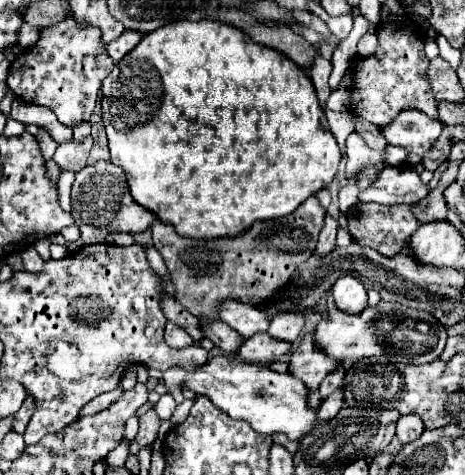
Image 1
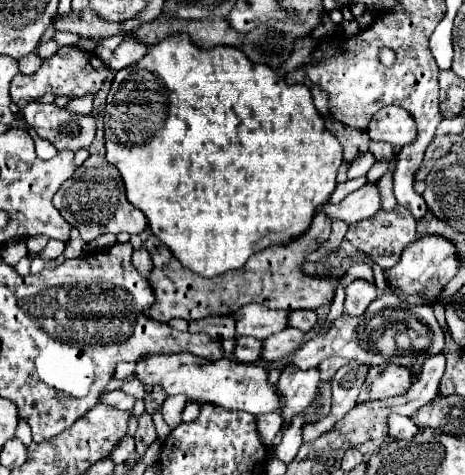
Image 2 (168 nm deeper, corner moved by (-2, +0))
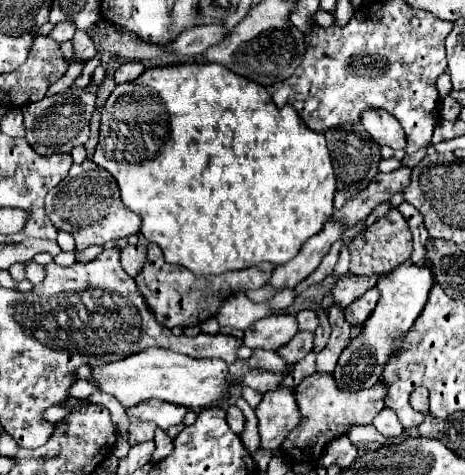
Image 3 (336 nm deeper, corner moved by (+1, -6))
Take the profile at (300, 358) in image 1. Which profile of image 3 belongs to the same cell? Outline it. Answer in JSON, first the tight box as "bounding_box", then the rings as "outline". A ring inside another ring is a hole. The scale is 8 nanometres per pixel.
{"bounding_box":[256,386,300,450],"outline":[[[278,386],[276,390],[266,392],[256,408],[256,416],[260,428],[260,446],[268,450],[280,448],[284,438],[300,422],[294,388]]]}

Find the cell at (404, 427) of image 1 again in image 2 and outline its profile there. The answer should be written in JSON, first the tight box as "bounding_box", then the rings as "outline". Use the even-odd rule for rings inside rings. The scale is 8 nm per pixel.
{"bounding_box":[387,414,419,440],"outline":[[[391,414],[387,418],[387,426],[389,426],[389,436],[393,436],[395,440],[411,440],[419,432],[415,422],[401,414]]]}

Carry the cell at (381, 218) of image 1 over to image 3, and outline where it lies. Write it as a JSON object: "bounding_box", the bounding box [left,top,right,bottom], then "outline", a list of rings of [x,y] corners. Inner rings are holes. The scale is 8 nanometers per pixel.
{"bounding_box":[348,208,412,276],"outline":[[[392,208],[386,218],[380,218],[366,232],[356,236],[354,242],[348,246],[348,250],[350,250],[350,256],[352,256],[350,270],[354,274],[358,274],[358,276],[386,274],[386,272],[392,272],[392,268],[396,268],[398,264],[410,260],[410,254],[412,254],[412,234],[410,234],[410,228],[406,224],[404,216],[400,216],[398,208]]]}

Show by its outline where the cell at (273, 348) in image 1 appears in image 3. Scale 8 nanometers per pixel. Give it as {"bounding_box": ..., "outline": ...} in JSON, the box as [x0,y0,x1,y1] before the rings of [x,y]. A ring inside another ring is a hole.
{"bounding_box":[276,332,314,364],"outline":[[[298,332],[288,344],[276,350],[280,358],[284,358],[288,364],[302,360],[310,350],[314,348],[314,334],[312,332]]]}

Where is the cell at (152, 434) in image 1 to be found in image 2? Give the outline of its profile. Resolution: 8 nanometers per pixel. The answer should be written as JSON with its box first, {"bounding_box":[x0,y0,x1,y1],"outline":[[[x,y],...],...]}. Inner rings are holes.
{"bounding_box":[135,412,157,454],"outline":[[[143,412],[139,416],[139,426],[137,426],[137,432],[135,432],[135,448],[137,452],[145,454],[145,450],[155,442],[157,434],[155,434],[155,424],[151,420],[151,414]]]}

